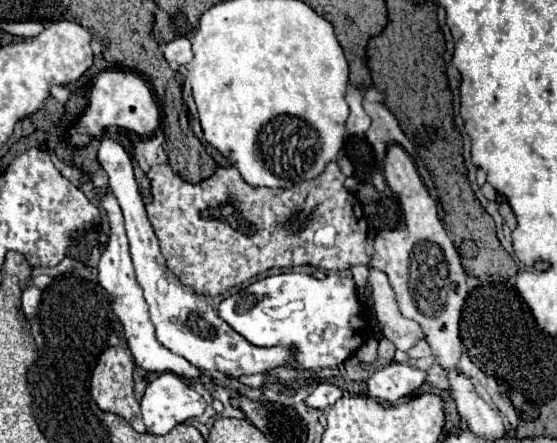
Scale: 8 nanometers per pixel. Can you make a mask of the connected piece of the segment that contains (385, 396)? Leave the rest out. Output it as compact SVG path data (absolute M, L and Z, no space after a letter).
M393 363L381 371L375 371L367 379L369 397L381 403L397 403L403 397L413 395L425 381L425 373L409 365Z

